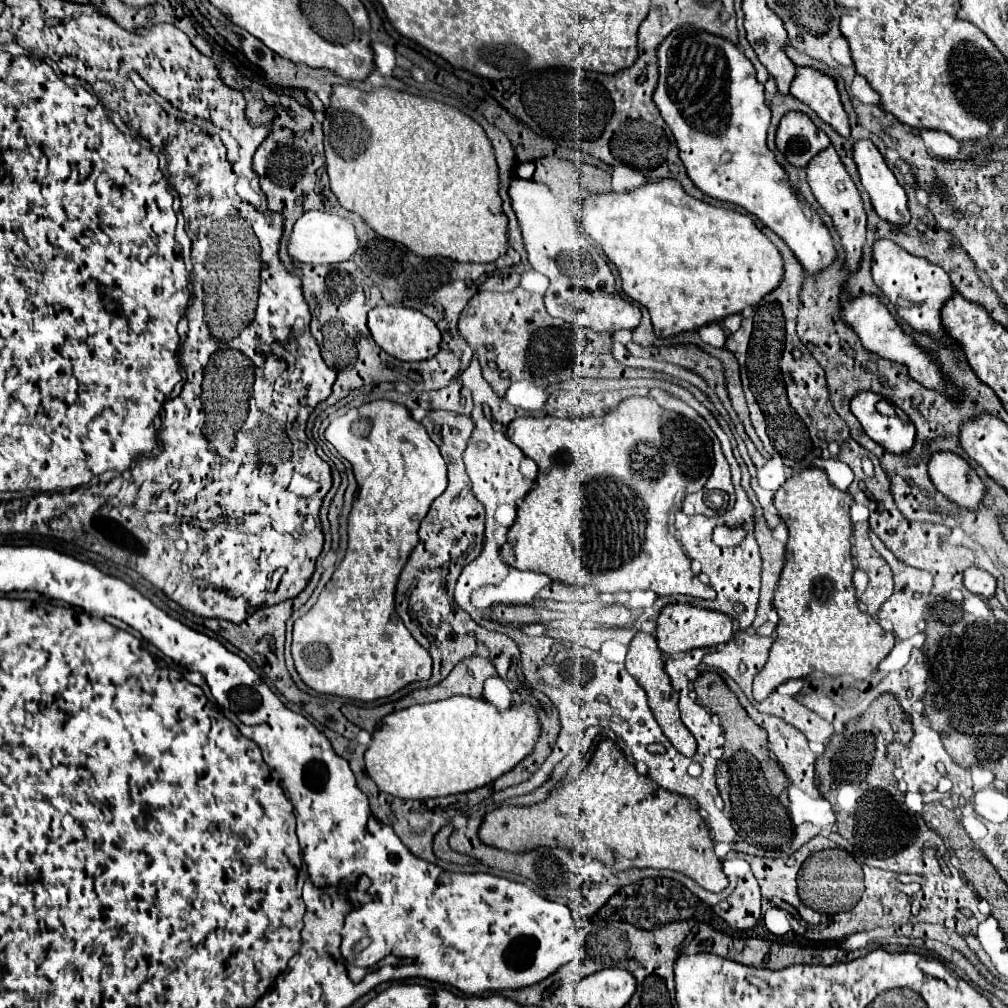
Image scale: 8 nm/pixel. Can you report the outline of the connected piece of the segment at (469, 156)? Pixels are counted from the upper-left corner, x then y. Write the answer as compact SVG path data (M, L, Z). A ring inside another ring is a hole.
M349 85L333 87L331 107L325 113L327 113L327 119L323 123L323 129L325 129L327 173L329 173L331 189L343 209L357 213L375 233L395 243L407 245L419 257L447 257L457 263L493 263L497 257L507 253L507 243L509 243L507 215L503 213L503 201L499 197L499 167L495 161L495 151L491 147L491 141L487 139L483 127L477 121L473 121L469 115L461 113L459 109L433 99L423 99L423 97L415 97L393 89L375 89L371 93L363 93L361 89L355 89Z

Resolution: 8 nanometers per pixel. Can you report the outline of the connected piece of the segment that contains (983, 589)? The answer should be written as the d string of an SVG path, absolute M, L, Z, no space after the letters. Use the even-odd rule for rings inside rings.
M969 567L967 571L963 571L963 583L975 595L983 595L983 597L995 595L995 579L983 569Z

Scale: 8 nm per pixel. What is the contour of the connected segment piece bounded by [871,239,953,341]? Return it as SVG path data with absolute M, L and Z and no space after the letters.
M879 239L873 243L871 273L873 273L875 285L889 297L889 301L895 305L895 309L903 321L907 321L919 333L931 335L937 341L939 339L951 341L945 335L945 329L939 319L943 303L947 299L951 299L951 295L953 295L951 279L943 269L929 263L927 259L921 259L921 257L915 257L915 255L903 251L903 247L899 247L897 243L891 243L889 239Z

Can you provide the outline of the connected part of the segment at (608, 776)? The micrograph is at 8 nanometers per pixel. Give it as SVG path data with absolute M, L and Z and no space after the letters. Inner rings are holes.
M601 739L593 751L591 761L581 771L567 771L567 775L569 779L559 781L549 793L549 797L537 805L509 805L497 807L487 813L479 827L479 839L489 847L497 847L511 853L525 853L535 847L563 847L577 855L591 855L595 861L601 861L615 873L627 871L631 867L673 869L691 877L703 889L713 893L719 893L727 887L727 877L723 873L721 861L713 853L709 827L697 813L697 807L689 799L659 787L647 775L639 775L635 771L635 765L627 761L623 751L611 739Z

